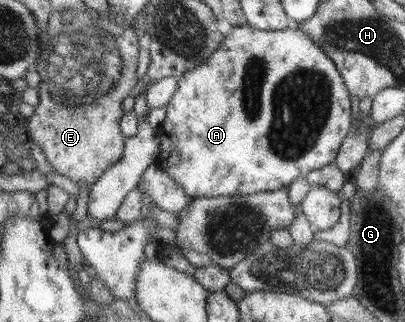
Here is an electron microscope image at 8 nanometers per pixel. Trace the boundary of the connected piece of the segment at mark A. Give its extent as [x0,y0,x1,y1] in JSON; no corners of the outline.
[156,24,352,197]

